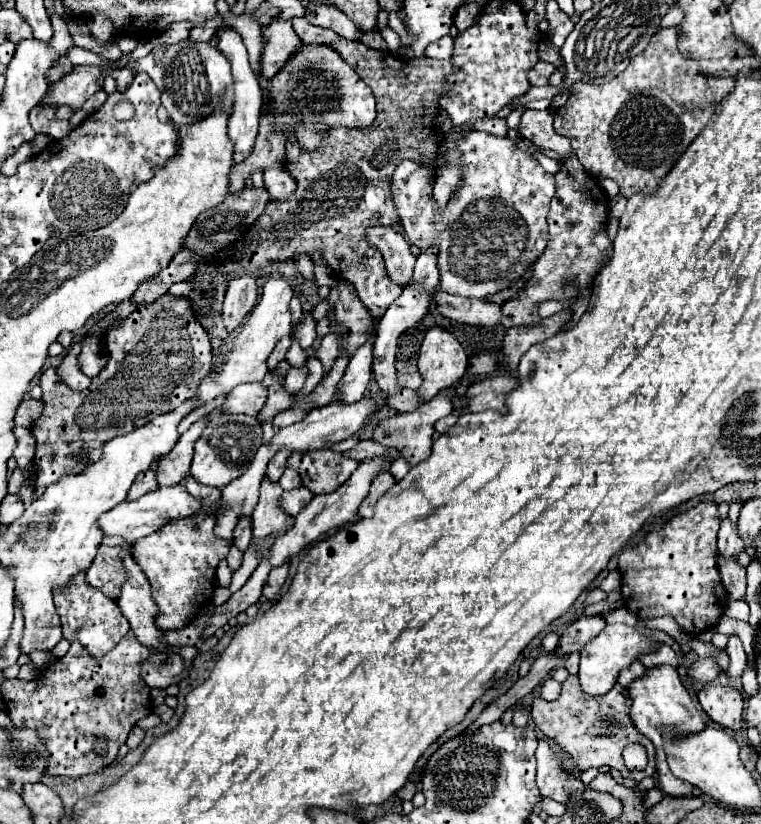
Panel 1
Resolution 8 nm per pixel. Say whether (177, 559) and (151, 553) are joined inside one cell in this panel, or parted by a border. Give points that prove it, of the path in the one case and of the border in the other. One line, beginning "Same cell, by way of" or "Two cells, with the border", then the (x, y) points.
Same cell, by way of (163, 555)

